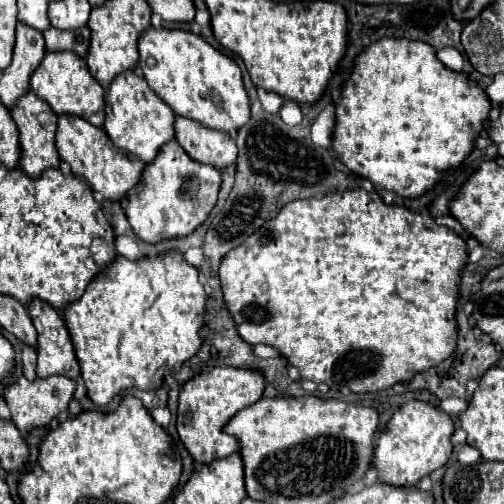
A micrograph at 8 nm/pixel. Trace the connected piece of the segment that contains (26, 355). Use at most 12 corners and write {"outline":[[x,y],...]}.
{"outline":[[22,347],[22,373],[24,377],[36,377],[36,349]]}

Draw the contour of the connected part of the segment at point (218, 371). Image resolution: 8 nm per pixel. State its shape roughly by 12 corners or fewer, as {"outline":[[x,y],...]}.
{"outline":[[260,371],[188,379],[176,429],[196,463],[238,453],[222,427],[262,397]]}

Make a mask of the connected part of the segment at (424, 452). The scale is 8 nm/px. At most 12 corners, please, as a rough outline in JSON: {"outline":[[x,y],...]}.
{"outline":[[404,403],[374,445],[372,467],[416,485],[452,455],[454,421]]}

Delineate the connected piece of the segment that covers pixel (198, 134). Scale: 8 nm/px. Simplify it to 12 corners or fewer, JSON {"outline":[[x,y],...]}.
{"outline":[[176,115],[176,141],[192,159],[224,169],[238,155],[228,133]]}

